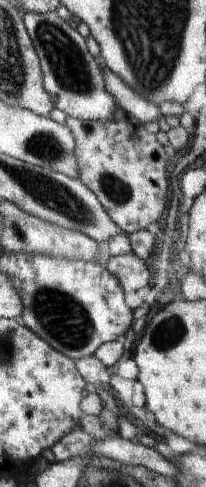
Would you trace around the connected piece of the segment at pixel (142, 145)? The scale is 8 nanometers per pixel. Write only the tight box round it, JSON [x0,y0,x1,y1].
[65,109,170,235]

